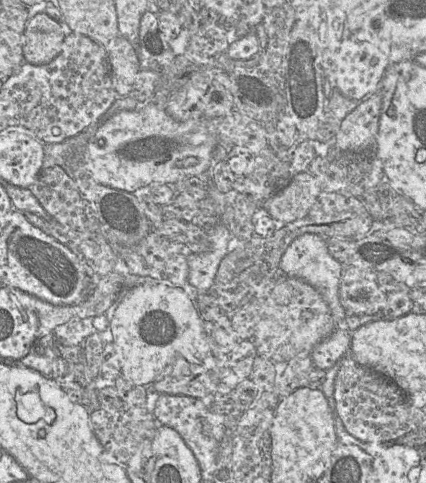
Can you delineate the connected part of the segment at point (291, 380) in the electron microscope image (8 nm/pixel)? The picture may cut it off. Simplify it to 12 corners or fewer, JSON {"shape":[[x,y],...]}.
{"shape":[[311,355],[275,363],[281,400],[301,387],[319,389],[326,370]]}

